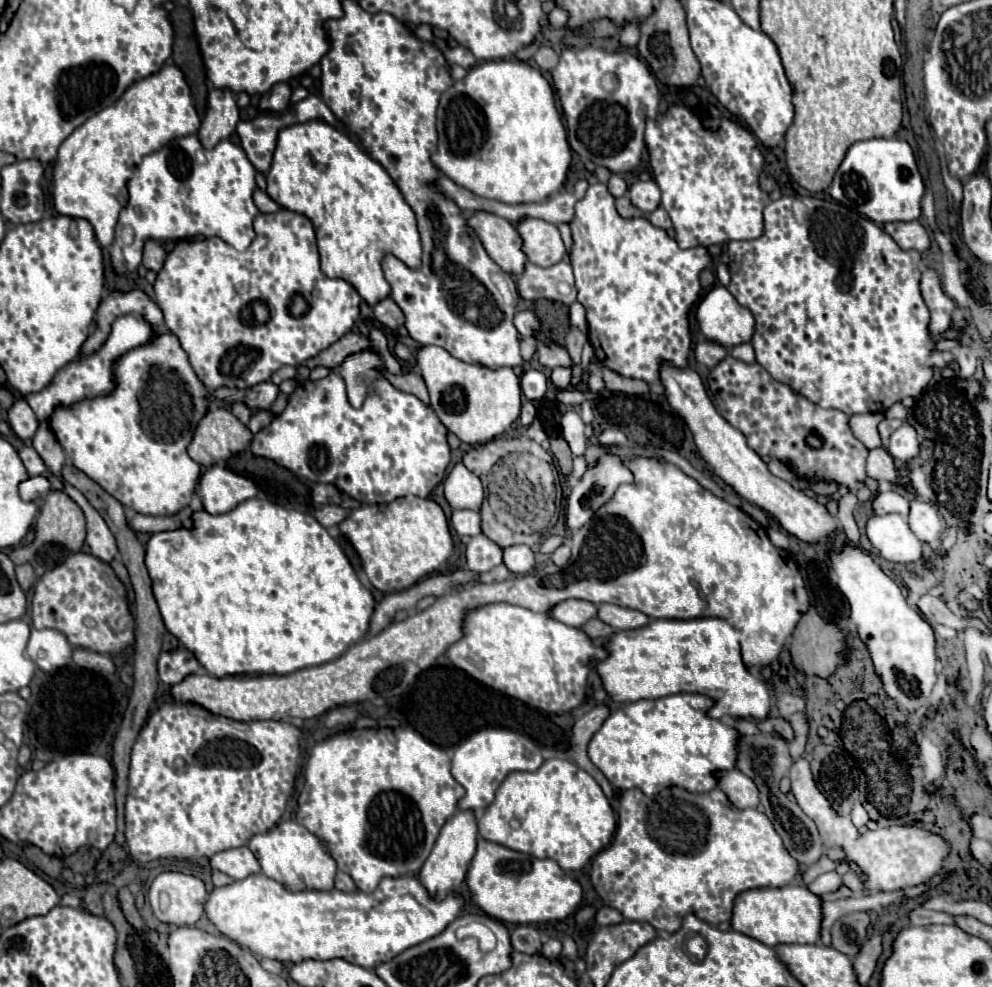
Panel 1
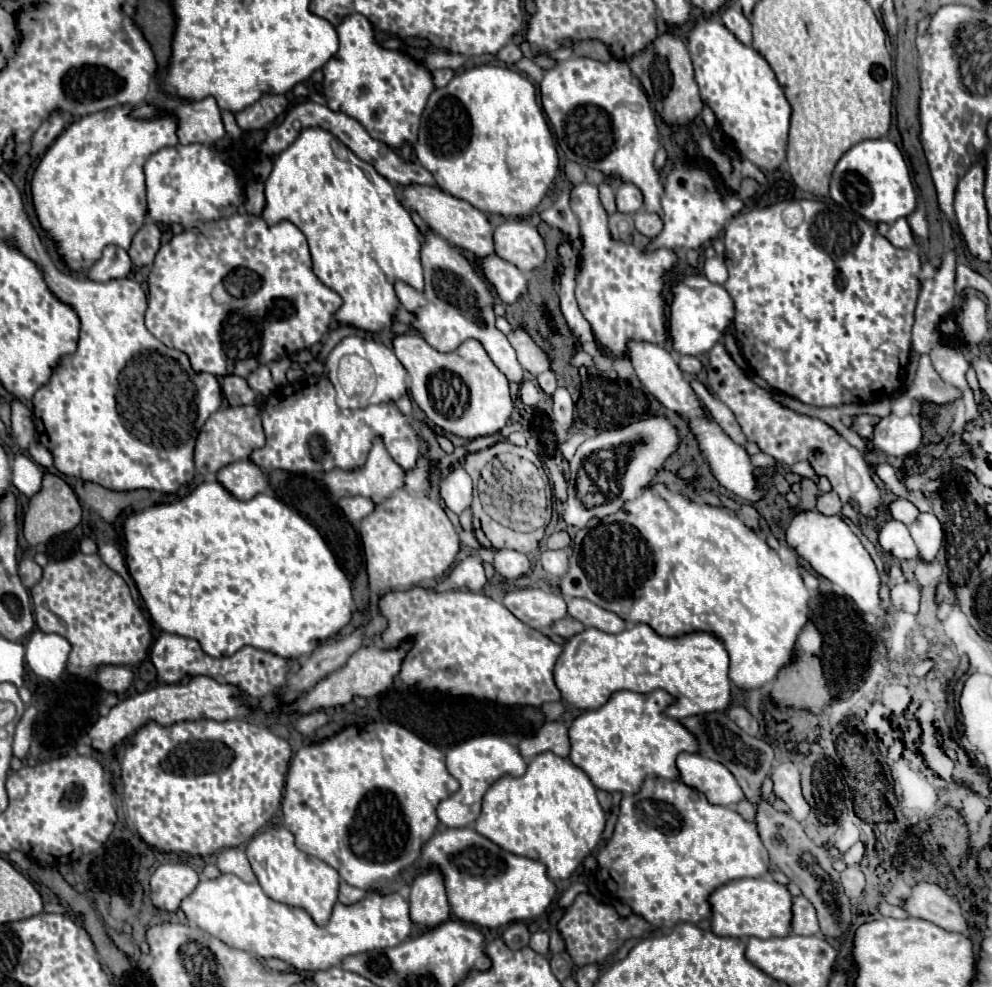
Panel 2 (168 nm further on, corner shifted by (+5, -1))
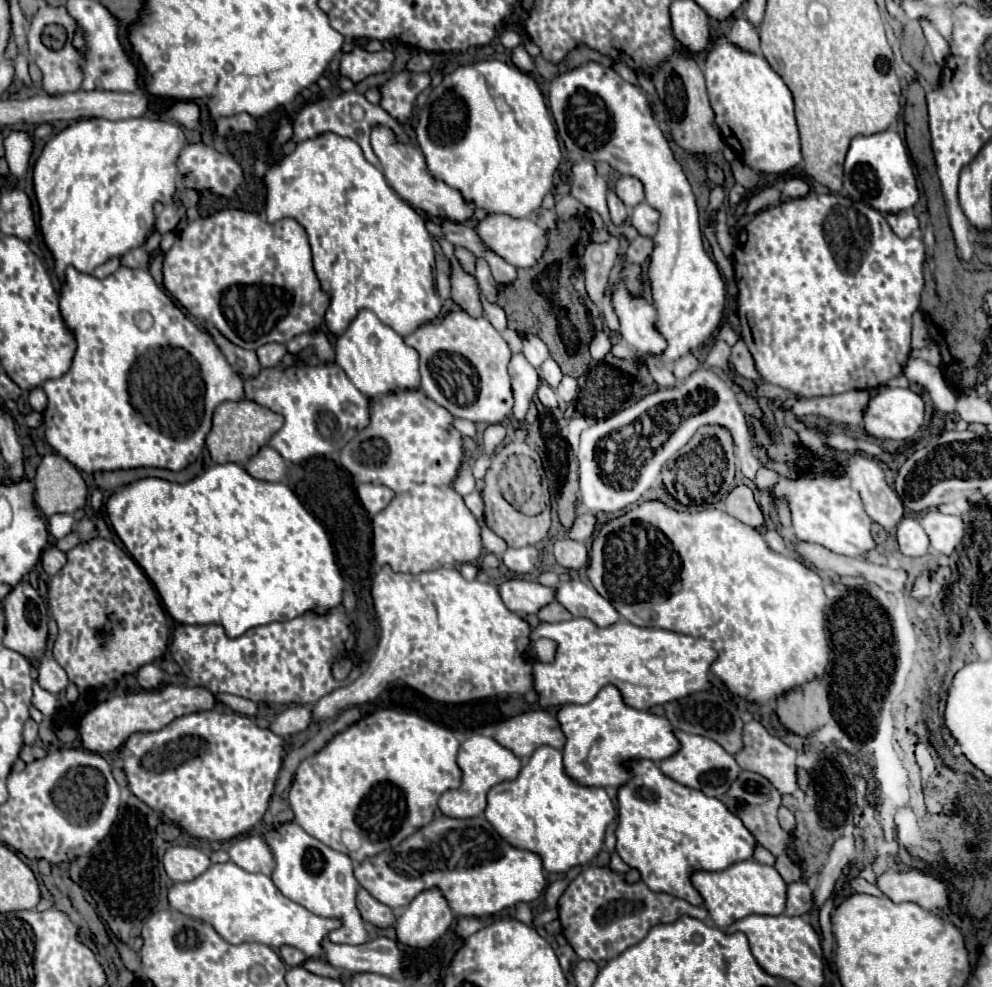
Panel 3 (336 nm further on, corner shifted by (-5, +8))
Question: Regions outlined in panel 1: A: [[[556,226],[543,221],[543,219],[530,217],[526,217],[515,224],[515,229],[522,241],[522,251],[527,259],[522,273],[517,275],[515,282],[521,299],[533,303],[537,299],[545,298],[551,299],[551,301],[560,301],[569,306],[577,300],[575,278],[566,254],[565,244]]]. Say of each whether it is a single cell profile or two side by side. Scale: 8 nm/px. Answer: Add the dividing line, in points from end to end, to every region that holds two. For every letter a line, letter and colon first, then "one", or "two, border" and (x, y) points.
A: two, border (567, 258), (565, 257), (550, 266), (540, 266), (533, 262), (527, 262)

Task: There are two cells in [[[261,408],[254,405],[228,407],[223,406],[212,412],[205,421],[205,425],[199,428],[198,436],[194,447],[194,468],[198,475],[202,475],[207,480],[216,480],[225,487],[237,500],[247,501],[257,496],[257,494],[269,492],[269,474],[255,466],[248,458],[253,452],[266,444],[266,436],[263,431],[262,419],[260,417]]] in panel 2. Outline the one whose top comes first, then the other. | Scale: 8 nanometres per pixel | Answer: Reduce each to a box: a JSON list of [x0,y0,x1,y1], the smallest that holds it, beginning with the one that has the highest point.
[[194,405,266,480],[214,460,269,501]]

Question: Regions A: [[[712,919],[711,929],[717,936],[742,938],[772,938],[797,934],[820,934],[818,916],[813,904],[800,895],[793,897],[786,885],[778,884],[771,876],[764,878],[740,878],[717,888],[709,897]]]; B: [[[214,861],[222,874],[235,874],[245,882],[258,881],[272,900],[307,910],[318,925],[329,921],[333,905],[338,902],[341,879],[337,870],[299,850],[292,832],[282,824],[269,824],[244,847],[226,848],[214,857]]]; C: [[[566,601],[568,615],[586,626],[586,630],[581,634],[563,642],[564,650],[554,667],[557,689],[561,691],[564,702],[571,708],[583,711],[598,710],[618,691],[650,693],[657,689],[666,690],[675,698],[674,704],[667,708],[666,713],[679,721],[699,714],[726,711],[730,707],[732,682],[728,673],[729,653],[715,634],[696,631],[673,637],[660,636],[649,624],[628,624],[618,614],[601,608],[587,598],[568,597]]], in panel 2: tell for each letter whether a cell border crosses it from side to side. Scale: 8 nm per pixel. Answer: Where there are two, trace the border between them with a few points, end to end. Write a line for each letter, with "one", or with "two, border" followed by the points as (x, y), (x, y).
A: two, border (793, 897), (792, 920), (790, 923), (792, 932)
B: two, border (244, 847), (244, 853), (257, 880)
C: two, border (629, 624), (618, 632), (608, 632), (591, 626), (586, 627)

